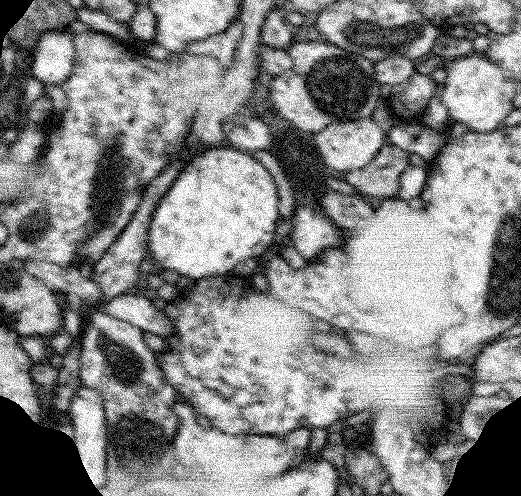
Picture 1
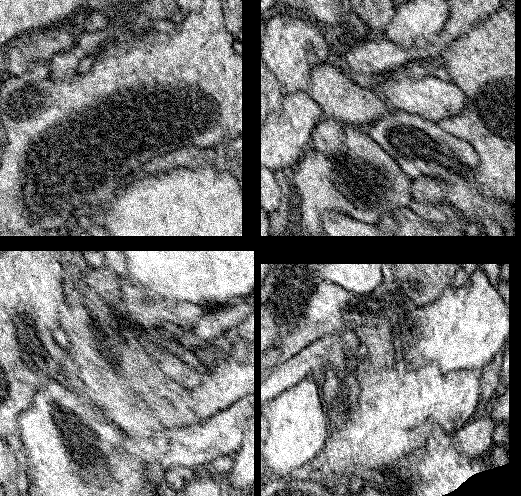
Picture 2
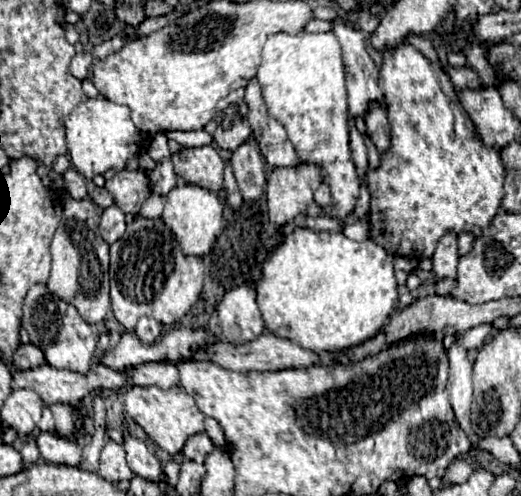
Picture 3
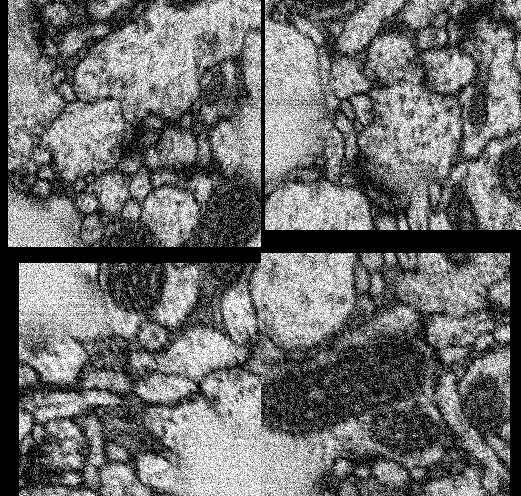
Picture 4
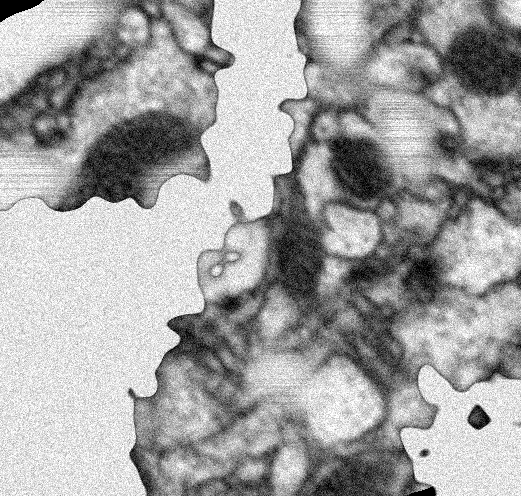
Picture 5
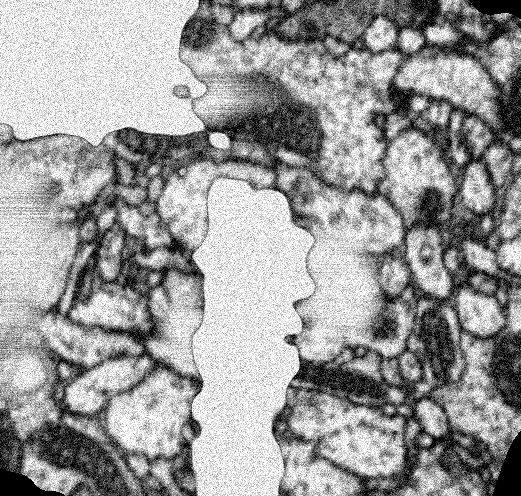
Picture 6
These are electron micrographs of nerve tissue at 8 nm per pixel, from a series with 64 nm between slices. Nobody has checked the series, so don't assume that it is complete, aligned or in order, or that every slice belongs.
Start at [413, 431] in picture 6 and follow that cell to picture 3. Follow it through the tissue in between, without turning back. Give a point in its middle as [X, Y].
[81, 274]

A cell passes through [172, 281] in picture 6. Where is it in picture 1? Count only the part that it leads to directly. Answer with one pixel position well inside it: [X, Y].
[310, 234]

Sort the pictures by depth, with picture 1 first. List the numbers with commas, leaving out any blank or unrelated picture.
1, 3, 4, 5, 2, 6

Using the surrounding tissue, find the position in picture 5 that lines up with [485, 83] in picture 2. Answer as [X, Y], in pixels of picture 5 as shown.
[454, 35]

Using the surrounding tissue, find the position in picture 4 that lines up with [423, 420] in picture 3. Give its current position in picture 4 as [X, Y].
[394, 413]

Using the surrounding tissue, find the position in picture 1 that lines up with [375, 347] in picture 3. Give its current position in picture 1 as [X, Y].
[143, 215]

